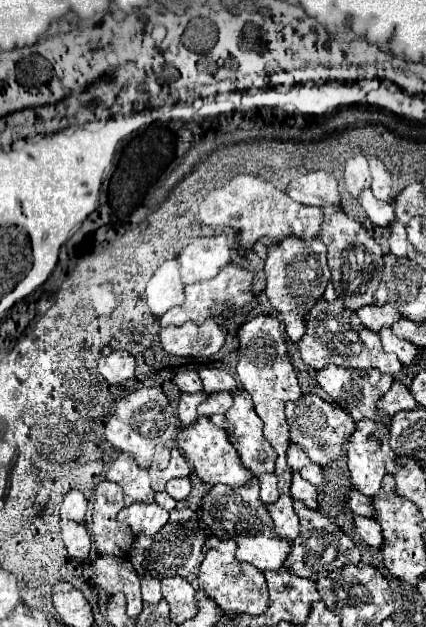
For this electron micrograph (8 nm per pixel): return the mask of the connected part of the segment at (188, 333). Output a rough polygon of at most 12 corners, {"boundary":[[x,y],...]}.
{"boundary":[[214,319],[164,327],[160,343],[180,357],[210,357],[224,345]]}

